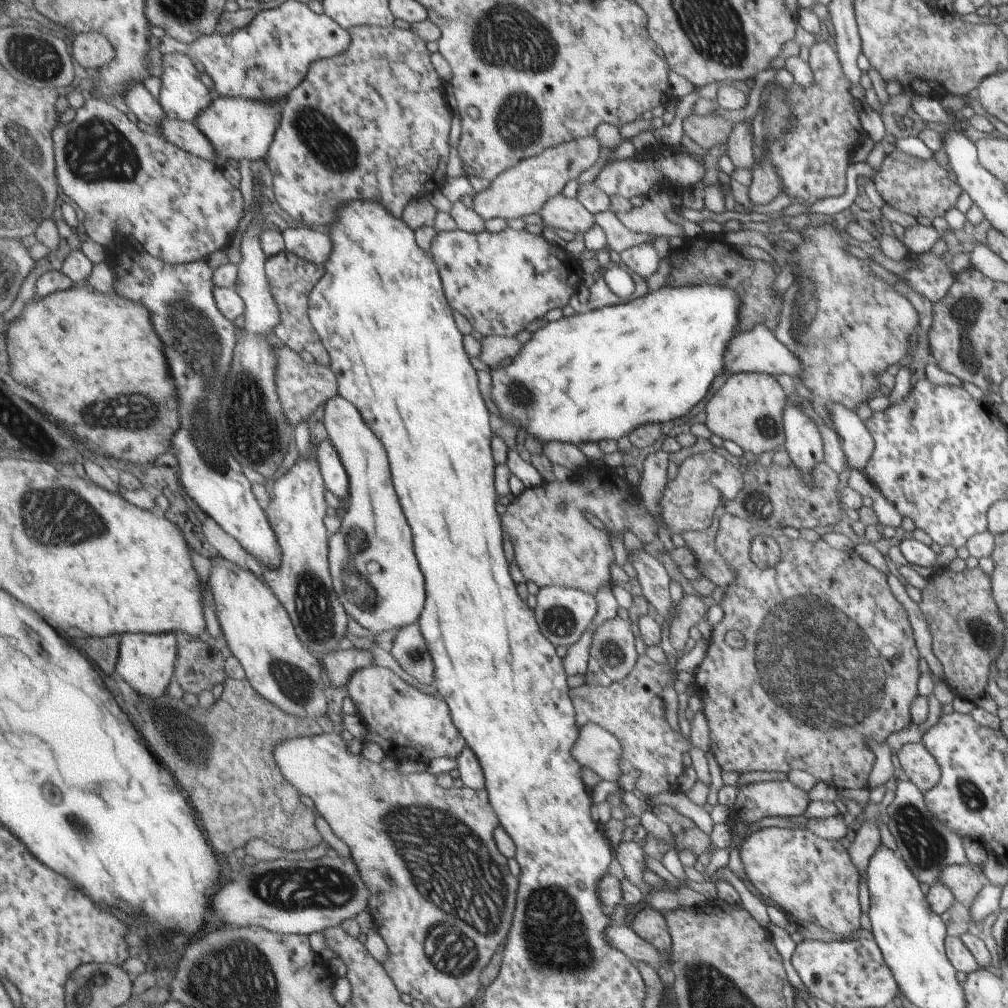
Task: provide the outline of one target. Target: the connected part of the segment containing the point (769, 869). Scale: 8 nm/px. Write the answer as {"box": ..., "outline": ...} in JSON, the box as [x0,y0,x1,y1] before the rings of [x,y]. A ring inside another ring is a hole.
{"box":[737,825,859,934],"outline":[[[802,825],[795,829],[772,826],[755,828],[737,850],[745,876],[760,898],[780,907],[793,922],[809,922],[837,934],[859,930],[859,872],[837,840],[818,838]]]}

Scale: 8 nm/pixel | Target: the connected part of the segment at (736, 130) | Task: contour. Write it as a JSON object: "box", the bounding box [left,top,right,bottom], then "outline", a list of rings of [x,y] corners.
{"box":[726,122,754,170],"outline":[[[737,122],[729,134],[726,156],[737,169],[750,170],[754,164],[751,129],[745,122]]]}

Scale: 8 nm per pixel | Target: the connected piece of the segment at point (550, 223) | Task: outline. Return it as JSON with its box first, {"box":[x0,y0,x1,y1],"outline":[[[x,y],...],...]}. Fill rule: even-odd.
{"box":[538,194,594,235],"outline":[[[558,194],[547,200],[538,212],[541,216],[541,225],[548,229],[564,230],[575,235],[577,232],[583,234],[594,224],[593,215],[583,208],[579,201],[573,198],[565,198]]]}

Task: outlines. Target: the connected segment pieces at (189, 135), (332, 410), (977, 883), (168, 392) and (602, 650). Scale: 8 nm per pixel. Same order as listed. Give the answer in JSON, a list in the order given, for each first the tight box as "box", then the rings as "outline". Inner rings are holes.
[{"box":[161,118,217,162],"outline":[[[165,118],[161,124],[161,135],[178,148],[193,154],[204,160],[217,162],[217,150],[205,132],[199,130],[199,126],[183,120]]]},{"box":[324,395,423,635],"outline":[[[341,395],[335,396],[326,404],[324,426],[347,470],[351,484],[349,505],[343,517],[342,528],[337,534],[330,536],[330,570],[335,590],[339,592],[348,616],[353,616],[355,622],[370,635],[399,630],[414,624],[423,608],[423,578],[413,556],[409,526],[401,514],[397,496],[391,486],[385,450],[355,409],[355,404]]]},{"box":[938,864,984,908],"outline":[[[955,864],[942,870],[938,882],[953,892],[954,900],[969,908],[982,890],[984,878],[975,866]]]},{"box":[5,283,181,464],"outline":[[[86,283],[34,300],[5,329],[10,376],[39,392],[47,404],[47,412],[53,414],[55,422],[67,433],[71,428],[77,430],[75,439],[88,447],[90,457],[96,455],[112,463],[115,459],[132,464],[153,463],[159,454],[172,451],[173,437],[181,426],[161,338],[149,320],[149,310],[141,302],[137,304],[116,292],[102,294]]]},{"box":[589,616,640,682],"outline":[[[615,616],[605,620],[593,630],[590,644],[589,656],[599,663],[601,671],[610,682],[626,679],[640,656],[635,648],[635,628],[631,628],[631,616]]]}]

